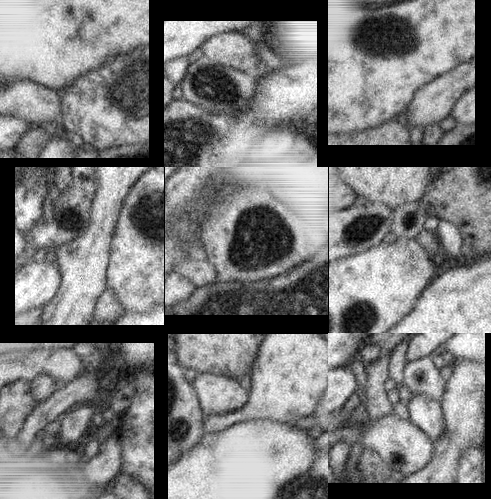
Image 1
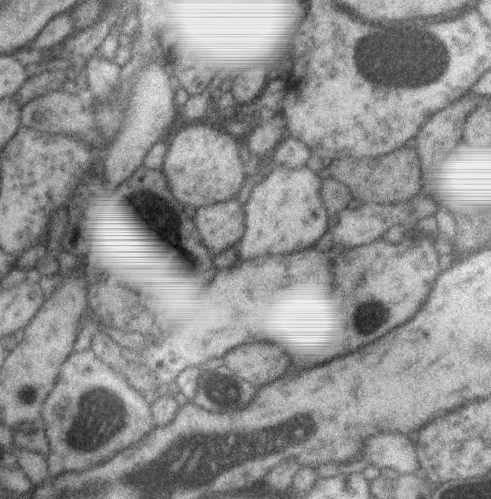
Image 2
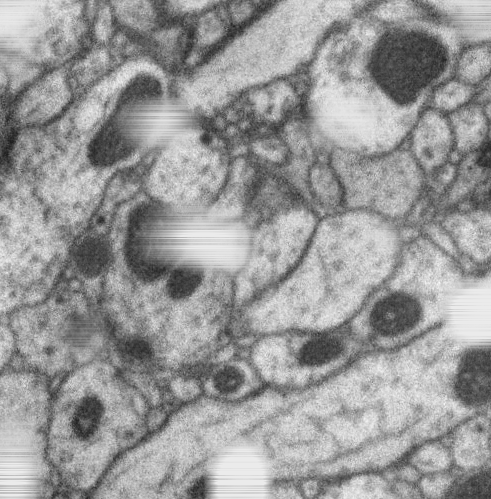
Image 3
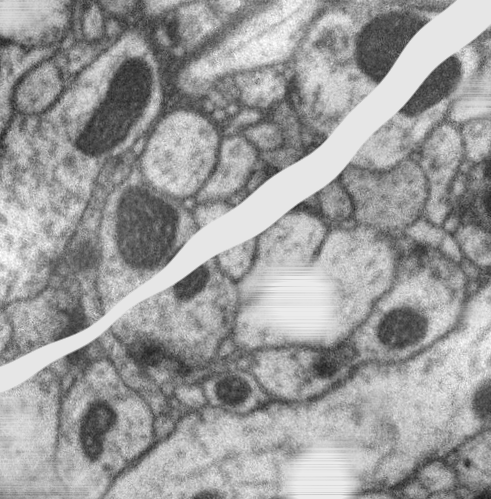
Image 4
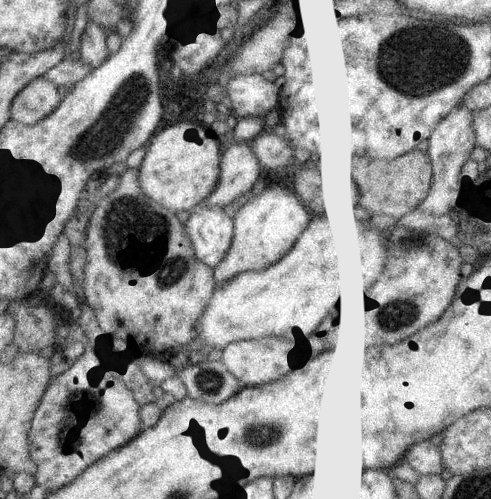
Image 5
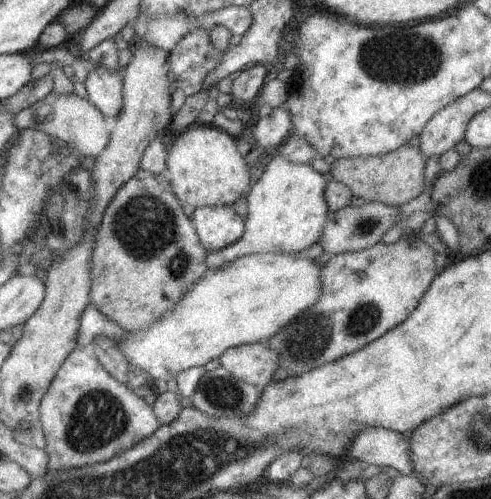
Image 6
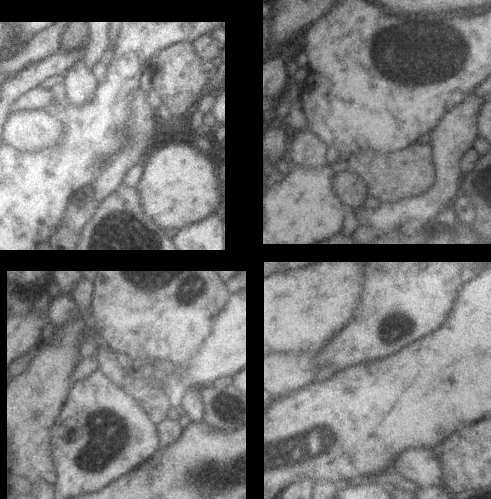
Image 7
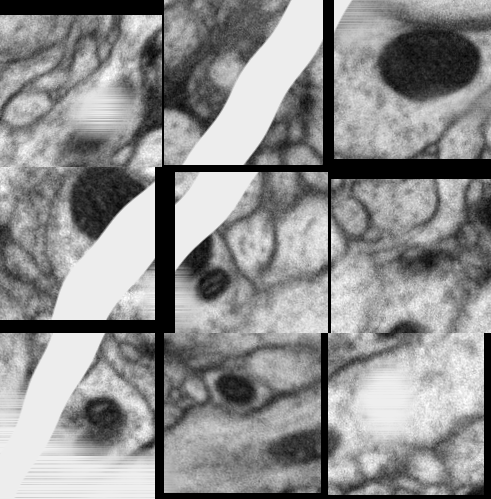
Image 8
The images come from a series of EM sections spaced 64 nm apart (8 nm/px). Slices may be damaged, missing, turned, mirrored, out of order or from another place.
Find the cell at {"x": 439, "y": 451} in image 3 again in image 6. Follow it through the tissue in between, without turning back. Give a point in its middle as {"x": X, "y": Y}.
{"x": 375, "y": 446}

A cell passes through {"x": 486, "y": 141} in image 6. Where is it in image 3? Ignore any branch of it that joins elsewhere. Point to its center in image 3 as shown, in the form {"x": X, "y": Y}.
{"x": 469, "y": 124}

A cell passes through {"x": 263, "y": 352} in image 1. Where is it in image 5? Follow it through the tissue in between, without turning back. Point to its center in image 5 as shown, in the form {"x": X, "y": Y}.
{"x": 265, "y": 228}

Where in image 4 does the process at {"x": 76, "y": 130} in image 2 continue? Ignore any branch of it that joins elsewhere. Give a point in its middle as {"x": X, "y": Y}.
{"x": 42, "y": 84}

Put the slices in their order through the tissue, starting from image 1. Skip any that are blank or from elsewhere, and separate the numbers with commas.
1, 6, 2, 7, 8, 5, 4, 3

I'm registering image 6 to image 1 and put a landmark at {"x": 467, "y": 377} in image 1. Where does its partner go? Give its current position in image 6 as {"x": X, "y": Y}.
{"x": 146, "y": 61}

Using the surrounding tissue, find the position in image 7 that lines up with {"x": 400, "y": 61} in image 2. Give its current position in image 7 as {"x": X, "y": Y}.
{"x": 417, "y": 55}

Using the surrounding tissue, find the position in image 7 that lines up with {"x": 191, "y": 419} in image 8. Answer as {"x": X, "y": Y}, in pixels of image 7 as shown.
{"x": 187, "y": 437}

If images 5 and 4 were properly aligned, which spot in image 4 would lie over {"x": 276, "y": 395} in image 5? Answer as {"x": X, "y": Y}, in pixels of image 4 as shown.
{"x": 309, "y": 412}

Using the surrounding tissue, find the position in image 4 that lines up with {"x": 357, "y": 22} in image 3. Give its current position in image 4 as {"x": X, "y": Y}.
{"x": 349, "y": 11}

